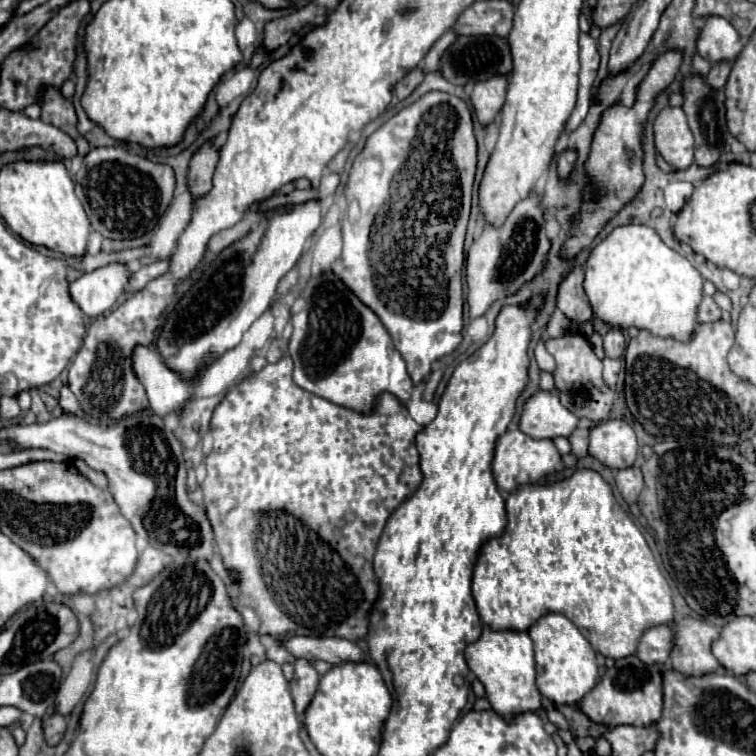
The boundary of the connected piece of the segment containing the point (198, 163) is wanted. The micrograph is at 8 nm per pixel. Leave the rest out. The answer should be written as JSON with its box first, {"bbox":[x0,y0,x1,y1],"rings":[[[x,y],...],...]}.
{"bbox":[189,143,219,197],"rings":[[[205,143],[201,147],[201,151],[197,151],[191,159],[191,167],[189,167],[189,189],[193,193],[193,197],[205,195],[211,189],[211,177],[213,177],[213,169],[217,165],[217,155],[219,151],[213,149],[211,143]]]}

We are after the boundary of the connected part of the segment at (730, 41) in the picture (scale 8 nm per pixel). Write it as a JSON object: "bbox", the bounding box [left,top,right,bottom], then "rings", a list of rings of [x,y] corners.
{"bbox":[697,19,743,65],"rings":[[[705,19],[705,27],[701,29],[697,49],[703,59],[715,65],[721,61],[733,63],[741,53],[743,45],[735,27],[731,27],[727,19]]]}

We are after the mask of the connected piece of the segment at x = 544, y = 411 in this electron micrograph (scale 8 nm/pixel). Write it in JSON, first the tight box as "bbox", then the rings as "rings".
{"bbox":[519,391,579,439],"rings":[[[539,391],[527,399],[519,429],[533,439],[555,439],[569,437],[577,421],[579,419],[561,405],[557,393]]]}

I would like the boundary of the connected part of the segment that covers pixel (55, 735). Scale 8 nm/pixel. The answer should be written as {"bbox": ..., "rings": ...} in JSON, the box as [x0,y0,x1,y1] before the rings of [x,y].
{"bbox":[43,715,67,747],"rings":[[[53,715],[53,717],[43,719],[45,741],[47,741],[49,747],[55,747],[61,741],[61,737],[65,733],[65,727],[67,727],[67,723],[65,723],[65,719],[61,715]]]}

